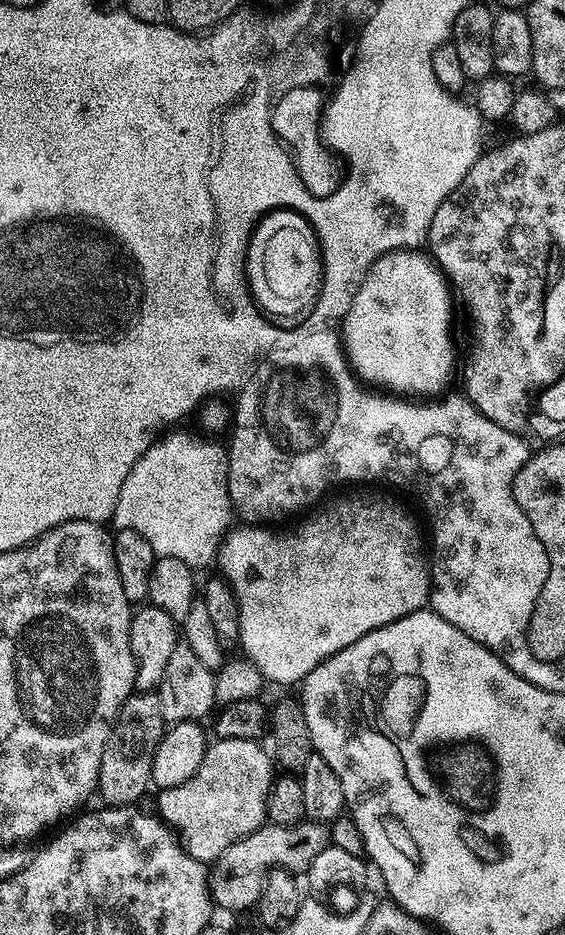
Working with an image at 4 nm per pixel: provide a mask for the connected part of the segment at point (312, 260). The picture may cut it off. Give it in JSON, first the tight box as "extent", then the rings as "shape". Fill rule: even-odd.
{"extent":[244,212,328,344],"shape":[[[268,212],[266,218],[260,218],[256,224],[254,236],[257,241],[260,239],[260,244],[249,242],[245,251],[244,277],[256,307],[266,310],[266,313],[282,314],[280,320],[284,322],[284,336],[290,338],[292,344],[312,332],[312,318],[320,308],[328,278],[324,268],[324,244],[316,242],[314,228],[310,224],[313,220],[306,212],[302,216],[294,212]]]}

